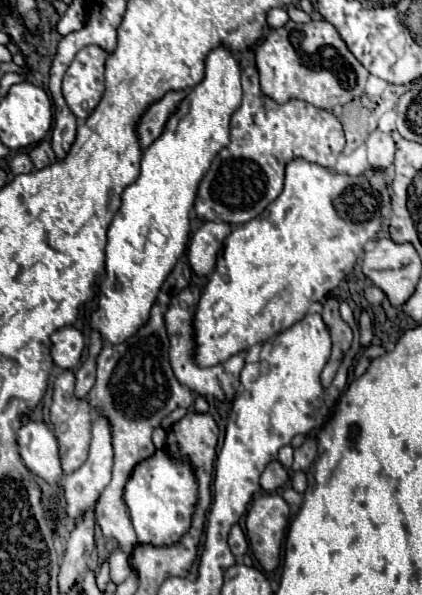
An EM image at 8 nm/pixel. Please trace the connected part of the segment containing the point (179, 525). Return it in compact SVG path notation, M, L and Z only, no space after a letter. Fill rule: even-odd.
M156 451L150 459L144 459L134 467L126 487L124 503L130 511L130 519L140 543L148 545L174 545L190 527L190 517L198 499L198 485L190 465L170 459L164 451Z

